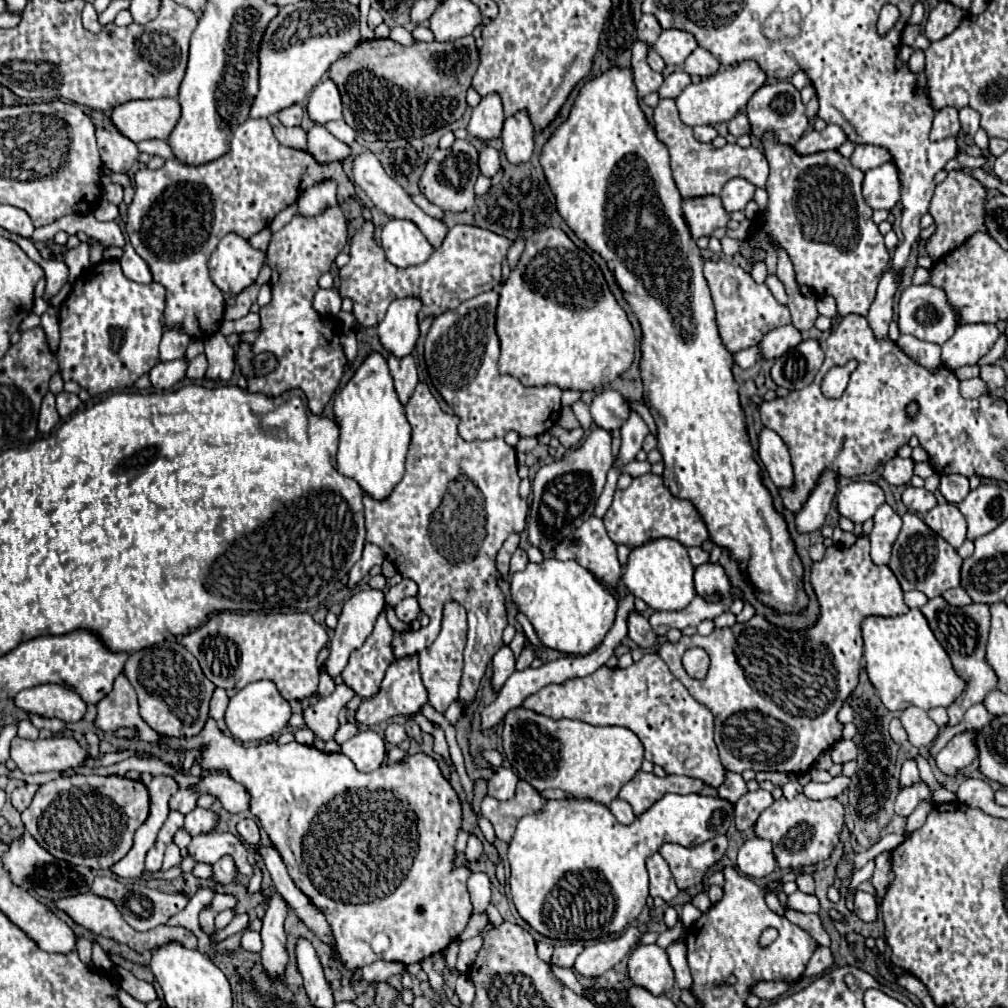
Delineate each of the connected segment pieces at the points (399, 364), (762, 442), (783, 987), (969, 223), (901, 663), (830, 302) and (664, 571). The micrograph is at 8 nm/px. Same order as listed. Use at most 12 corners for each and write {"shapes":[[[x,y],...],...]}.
{"shapes":[[[389,355],[399,401],[407,403],[419,381],[413,355]],[[775,431],[759,433],[759,457],[775,485],[791,487],[793,467]],[[759,981],[751,993],[763,1001],[773,1001],[791,983]],[[961,170],[937,185],[933,259],[983,231],[985,189]],[[919,609],[863,621],[867,675],[889,711],[965,689]],[[817,299],[817,309],[825,317],[837,315],[835,299]],[[657,539],[631,551],[623,583],[655,611],[697,595],[687,547]]]}

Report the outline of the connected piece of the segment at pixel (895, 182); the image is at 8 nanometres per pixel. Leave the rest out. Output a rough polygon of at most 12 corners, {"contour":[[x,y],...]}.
{"contour":[[895,163],[865,173],[863,197],[871,209],[891,211],[901,181]]}

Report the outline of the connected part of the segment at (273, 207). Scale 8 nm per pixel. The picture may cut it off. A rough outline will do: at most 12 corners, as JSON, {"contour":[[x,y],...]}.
{"contour":[[247,119],[223,157],[135,173],[129,243],[167,289],[165,327],[207,339],[207,271],[229,231],[267,227],[337,179]]}

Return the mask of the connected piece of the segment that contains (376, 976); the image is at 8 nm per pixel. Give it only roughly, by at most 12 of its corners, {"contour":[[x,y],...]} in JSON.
{"contour":[[375,961],[361,969],[367,983],[387,981],[401,973],[401,963]]}

